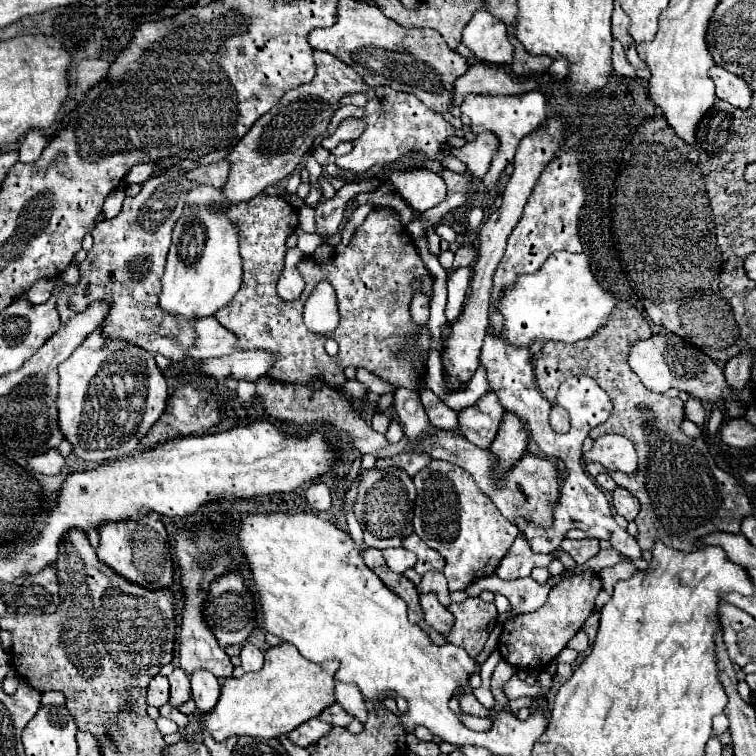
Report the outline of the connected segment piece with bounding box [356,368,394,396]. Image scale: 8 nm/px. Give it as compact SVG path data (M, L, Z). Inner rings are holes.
M357 369L356 379L366 385L370 391L378 394L379 396L394 392L394 387L391 384L372 374L366 369Z

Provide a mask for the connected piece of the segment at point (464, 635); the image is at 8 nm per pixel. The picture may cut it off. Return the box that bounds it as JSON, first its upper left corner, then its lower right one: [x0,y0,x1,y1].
[447,597,497,657]

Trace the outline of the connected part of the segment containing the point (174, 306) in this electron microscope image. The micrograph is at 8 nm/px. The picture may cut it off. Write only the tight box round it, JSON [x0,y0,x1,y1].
[159,205,241,323]

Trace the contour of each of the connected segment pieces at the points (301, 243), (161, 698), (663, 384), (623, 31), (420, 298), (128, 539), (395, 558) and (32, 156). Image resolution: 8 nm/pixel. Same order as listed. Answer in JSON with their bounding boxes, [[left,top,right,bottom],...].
[[295,229,319,253],[147,675,169,707],[629,333,755,403],[611,5,647,69],[411,282,429,325],[97,513,173,589],[383,547,417,573],[19,131,47,165]]

